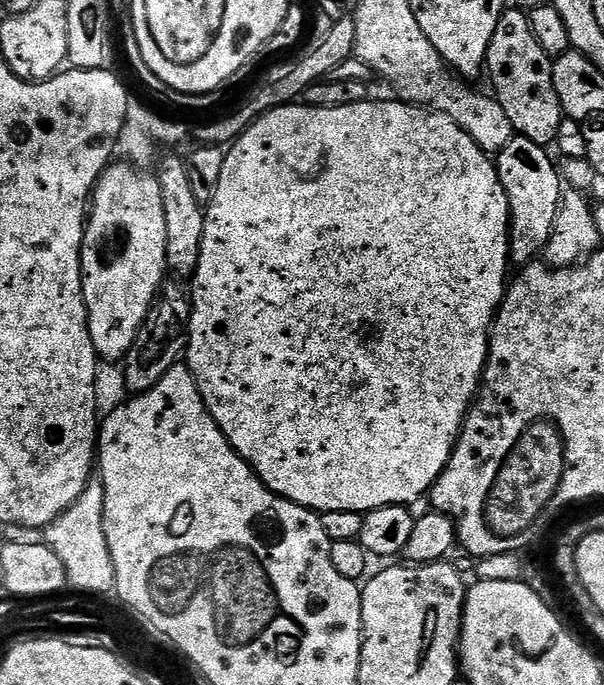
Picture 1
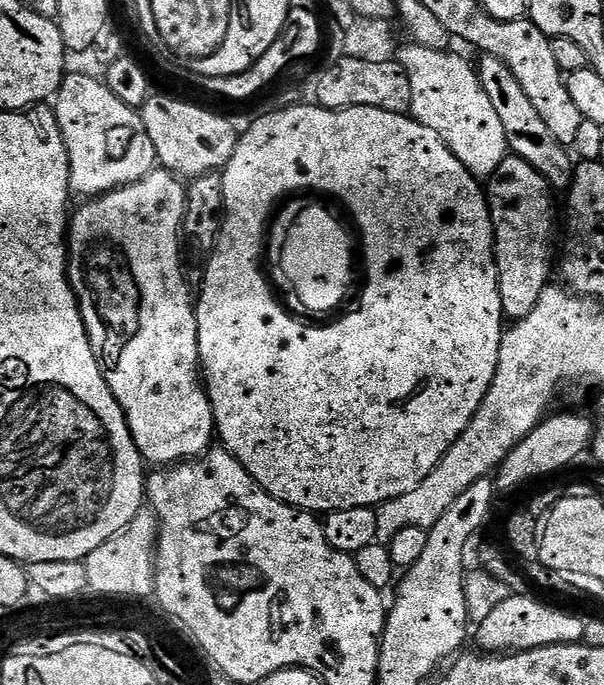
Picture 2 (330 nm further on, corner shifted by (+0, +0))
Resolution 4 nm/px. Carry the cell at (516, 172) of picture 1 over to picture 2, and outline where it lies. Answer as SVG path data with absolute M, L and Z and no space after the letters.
M509 154L502 166L492 175L492 179L486 184L486 199L488 213L492 216L492 233L496 236L496 269L500 279L500 293L502 294L502 306L505 317L515 322L525 320L538 306L538 298L550 287L548 280L554 276L554 256L552 260L552 223L556 220L556 212L552 209L553 189L548 187L546 178L530 166L522 158Z

